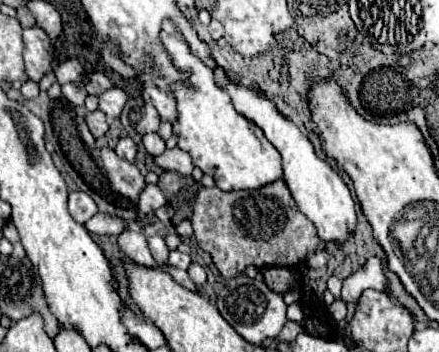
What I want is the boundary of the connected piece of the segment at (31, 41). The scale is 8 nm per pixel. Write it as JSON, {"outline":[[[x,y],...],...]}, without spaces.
{"outline":[[[40,27],[24,29],[24,63],[30,81],[40,83],[40,79],[52,69],[50,39]]]}

